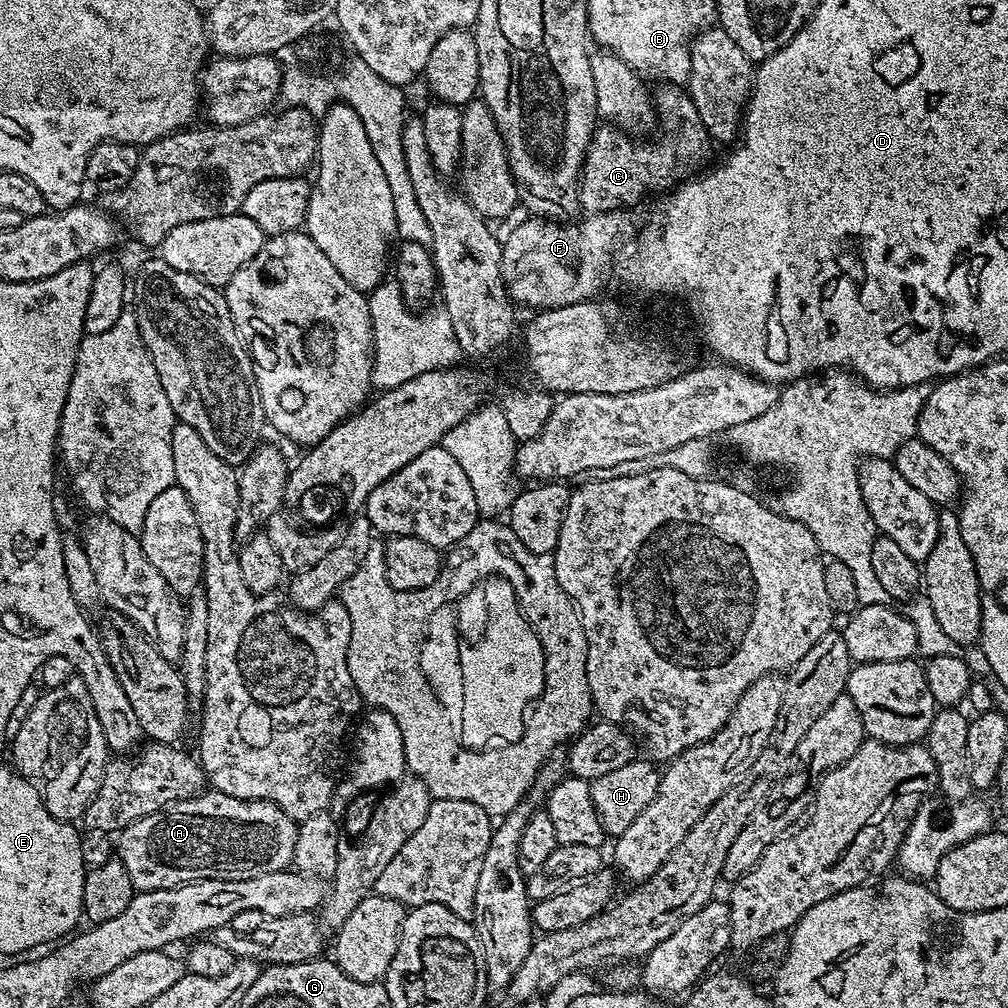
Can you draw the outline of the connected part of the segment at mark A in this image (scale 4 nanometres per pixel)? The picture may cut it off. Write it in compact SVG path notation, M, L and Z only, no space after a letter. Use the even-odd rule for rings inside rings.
M205 790L198 796L175 801L156 813L146 814L120 830L118 859L126 866L126 874L130 874L130 882L137 893L177 888L195 880L258 878L258 874L283 872L292 864L297 827L297 821L270 802L230 798L230 794Z

